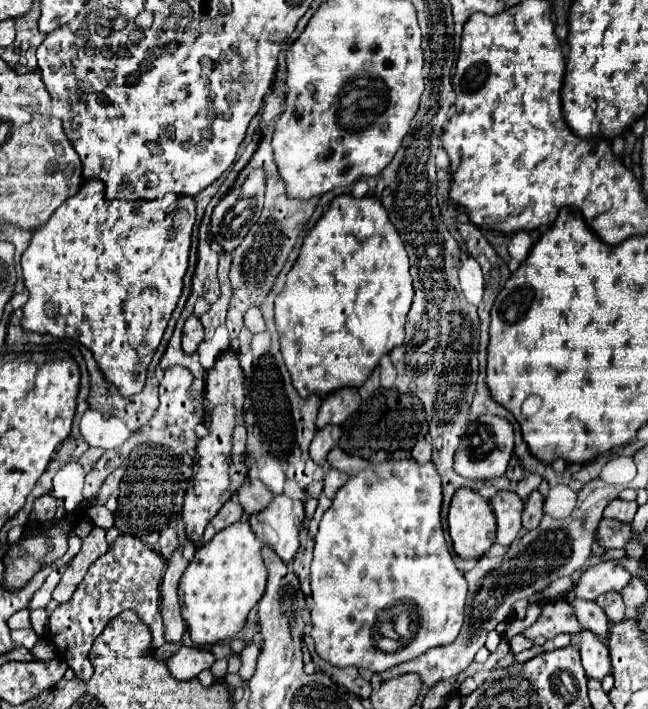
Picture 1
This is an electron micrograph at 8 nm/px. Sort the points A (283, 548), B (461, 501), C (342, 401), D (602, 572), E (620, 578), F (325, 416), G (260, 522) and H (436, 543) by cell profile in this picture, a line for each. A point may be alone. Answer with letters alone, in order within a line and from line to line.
A G
B
C F
D E
H

